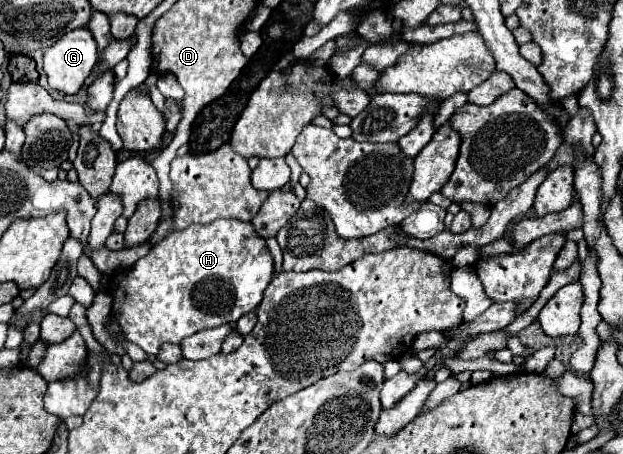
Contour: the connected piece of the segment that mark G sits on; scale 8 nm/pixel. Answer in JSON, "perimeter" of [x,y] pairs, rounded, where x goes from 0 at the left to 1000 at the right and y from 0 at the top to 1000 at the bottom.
{"perimeter":[[[141,64],[106,73],[71,117],[71,156],[77,187],[106,209],[122,209],[157,134],[154,90]]]}

